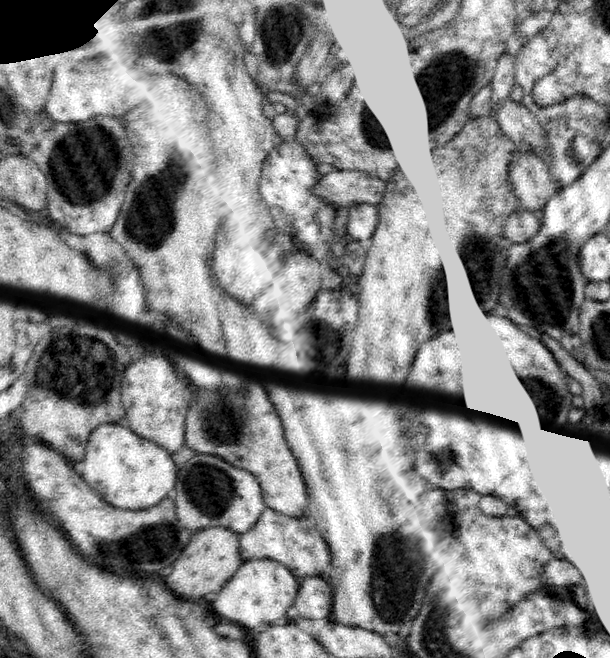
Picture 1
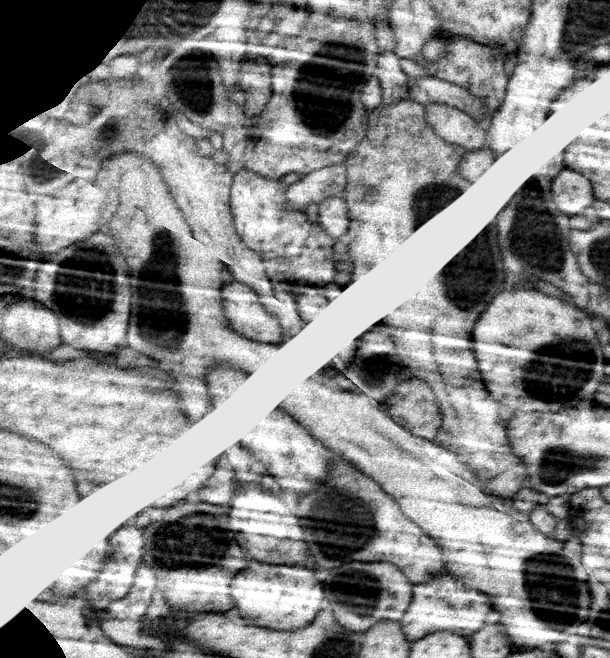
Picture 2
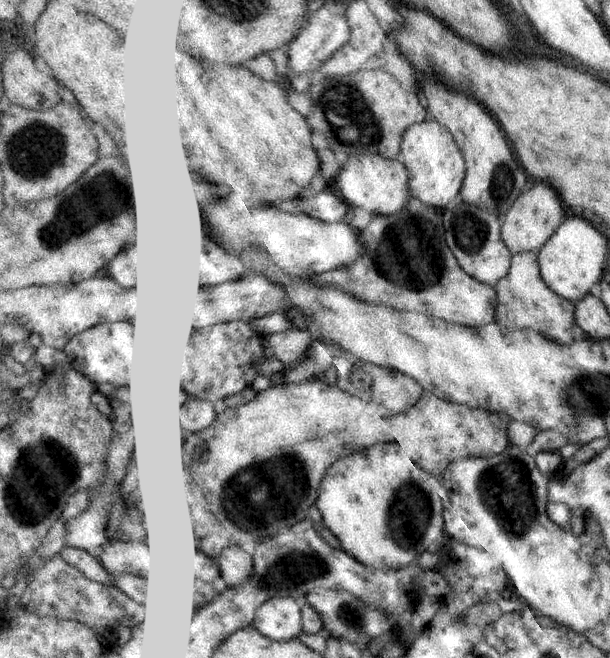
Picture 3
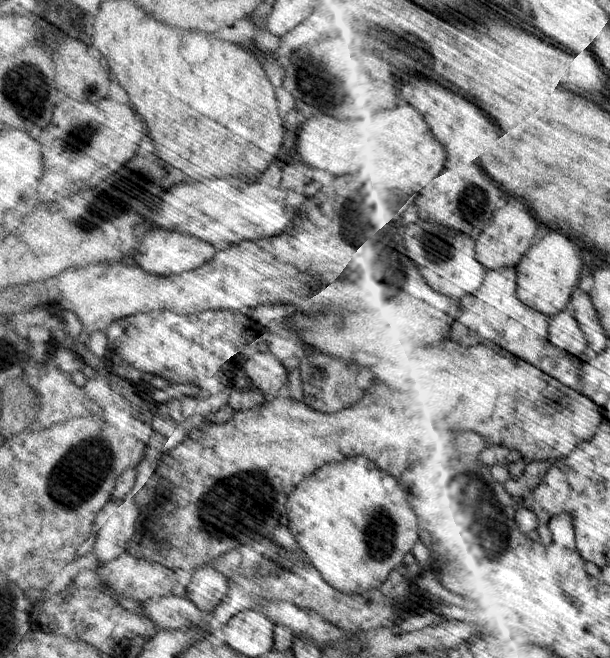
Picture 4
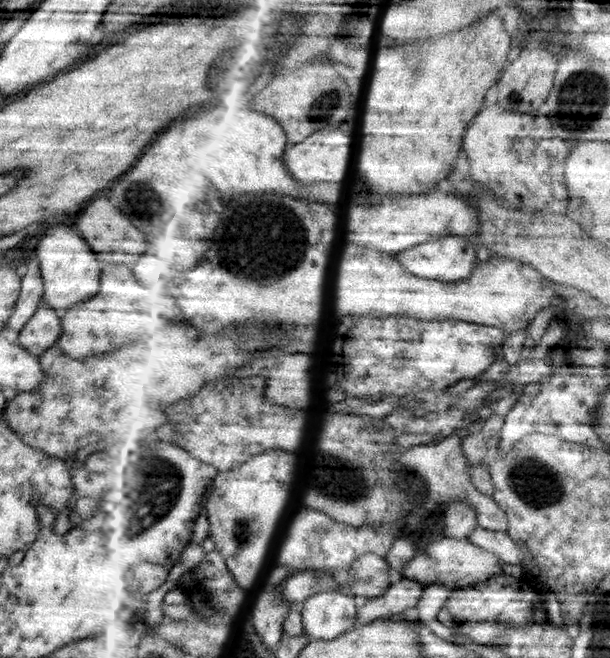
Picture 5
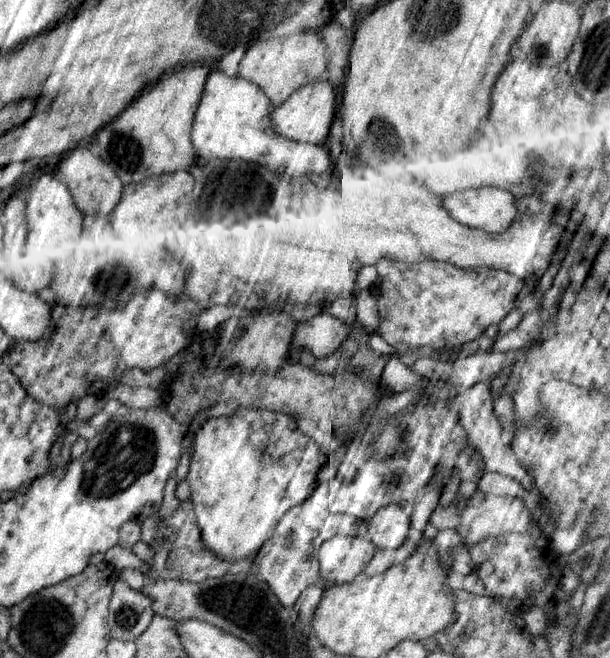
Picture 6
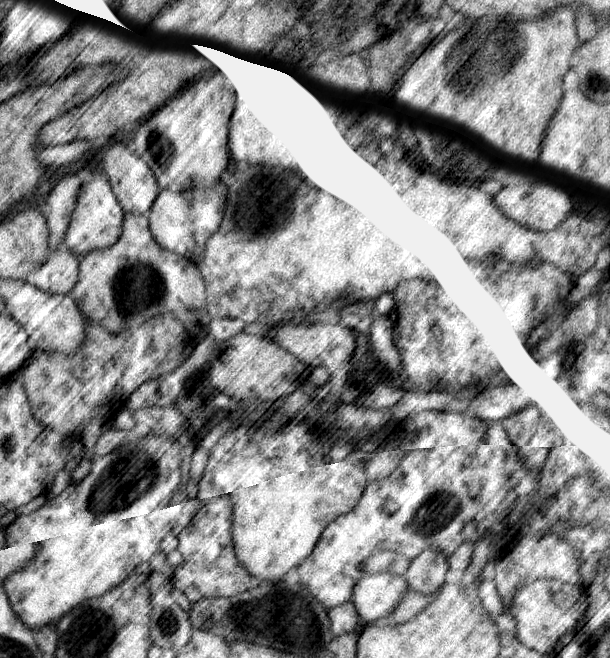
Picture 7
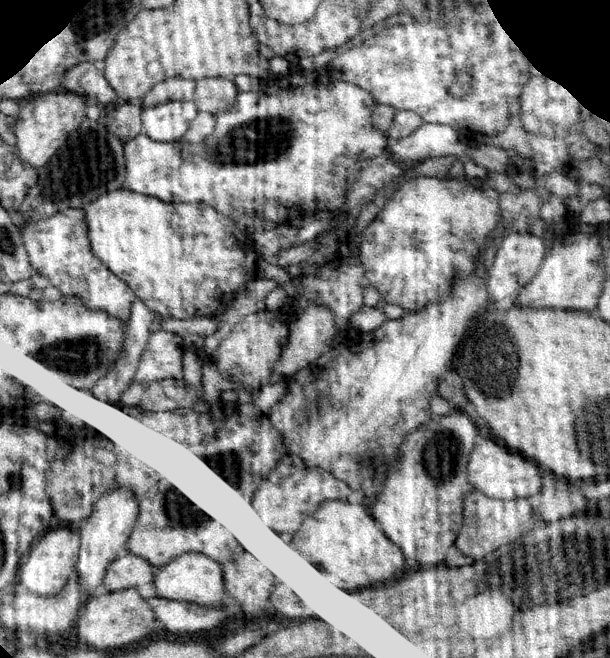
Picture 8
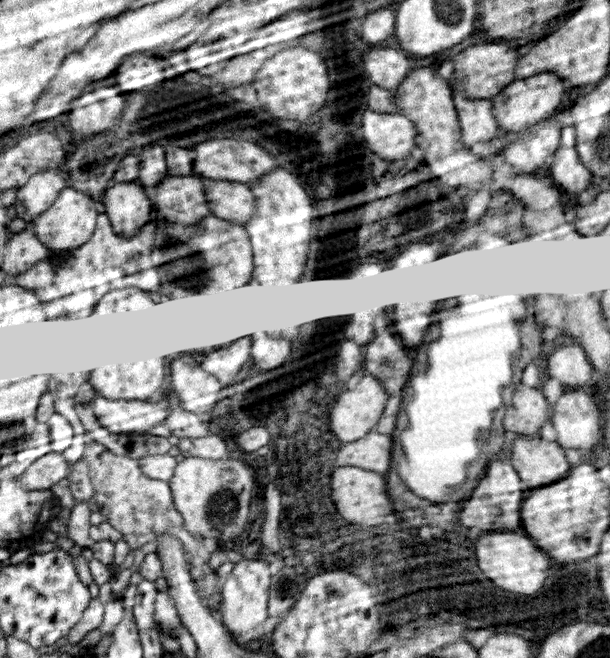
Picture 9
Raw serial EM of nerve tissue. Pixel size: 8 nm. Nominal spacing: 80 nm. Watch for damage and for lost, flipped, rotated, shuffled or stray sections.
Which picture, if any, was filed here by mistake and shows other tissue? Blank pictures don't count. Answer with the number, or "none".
9

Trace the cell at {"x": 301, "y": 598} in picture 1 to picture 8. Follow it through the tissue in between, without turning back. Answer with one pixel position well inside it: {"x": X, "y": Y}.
{"x": 127, "y": 571}

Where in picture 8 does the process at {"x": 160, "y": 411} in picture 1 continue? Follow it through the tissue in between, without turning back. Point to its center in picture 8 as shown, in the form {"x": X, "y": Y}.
{"x": 499, "y": 472}

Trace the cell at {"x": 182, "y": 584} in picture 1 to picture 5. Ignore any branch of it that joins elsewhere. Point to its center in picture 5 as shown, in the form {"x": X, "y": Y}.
{"x": 115, "y": 241}

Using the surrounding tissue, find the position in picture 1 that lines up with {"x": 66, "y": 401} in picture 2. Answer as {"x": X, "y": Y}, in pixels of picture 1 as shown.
{"x": 27, "y": 264}

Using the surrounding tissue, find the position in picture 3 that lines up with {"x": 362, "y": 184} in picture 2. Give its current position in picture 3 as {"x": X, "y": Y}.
{"x": 192, "y": 453}

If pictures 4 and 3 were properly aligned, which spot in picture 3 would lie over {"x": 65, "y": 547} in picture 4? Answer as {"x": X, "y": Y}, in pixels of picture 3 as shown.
{"x": 23, "y": 558}

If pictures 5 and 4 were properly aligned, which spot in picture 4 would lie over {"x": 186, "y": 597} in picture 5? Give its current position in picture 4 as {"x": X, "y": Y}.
{"x": 431, "y": 604}

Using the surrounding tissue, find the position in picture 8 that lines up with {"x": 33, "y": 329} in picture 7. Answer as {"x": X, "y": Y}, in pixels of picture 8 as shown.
{"x": 82, "y": 554}

